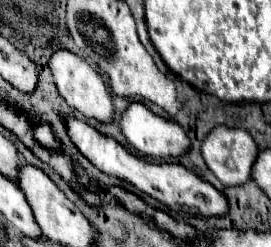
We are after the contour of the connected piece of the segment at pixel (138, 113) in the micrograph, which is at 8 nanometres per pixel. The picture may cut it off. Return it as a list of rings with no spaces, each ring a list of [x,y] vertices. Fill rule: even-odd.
[[[131,102],[123,110],[119,128],[127,144],[131,144],[145,158],[181,156],[191,144],[185,130],[177,122],[153,114],[141,102]]]

